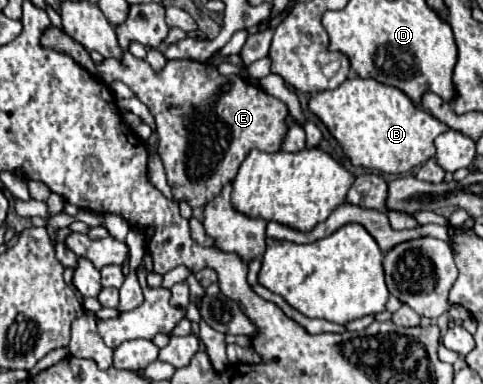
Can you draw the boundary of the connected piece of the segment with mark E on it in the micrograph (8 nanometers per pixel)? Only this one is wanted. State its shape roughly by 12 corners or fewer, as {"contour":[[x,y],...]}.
{"contour":[[53,25],[41,45],[149,107],[175,201],[203,207],[257,147],[285,103],[211,65],[95,63]]}

